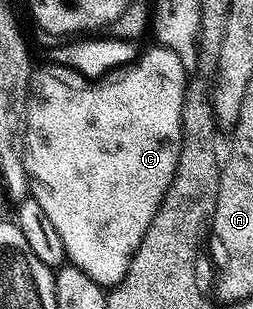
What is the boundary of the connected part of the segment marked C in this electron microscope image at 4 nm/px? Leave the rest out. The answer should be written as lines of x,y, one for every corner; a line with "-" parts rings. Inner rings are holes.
156,44
153,50
148,50
144,55
137,57
134,64
129,65
119,76
111,80
100,80
95,84
80,84
84,86
71,86
60,78
55,78
48,70
33,69
28,80
28,103
26,104
26,128
24,129
24,167
28,173
28,188
30,196
42,204
46,217
52,221
58,236
62,239
65,259
71,265
77,266
82,273
90,276
100,286
111,288
117,286
126,276
126,268
130,268
130,260
142,244
142,236
146,236
146,228
150,228
150,220
154,220
154,212
162,204
166,192
170,188
170,180
174,176
174,168
178,164
178,152
182,148
182,100
184,90
190,81
186,67
174,52
166,47

